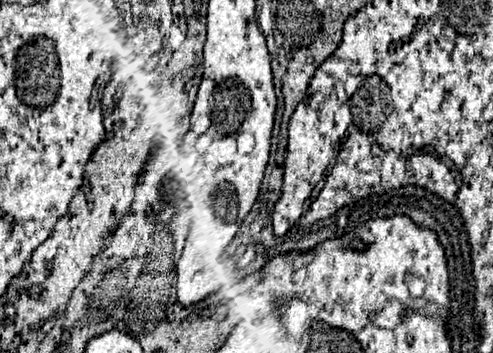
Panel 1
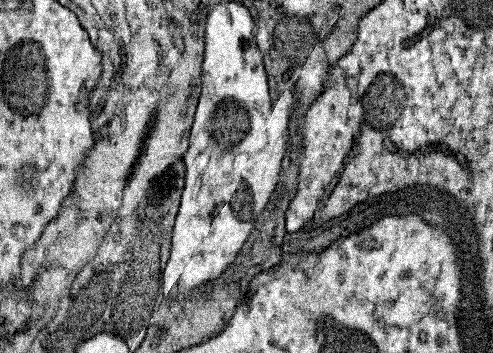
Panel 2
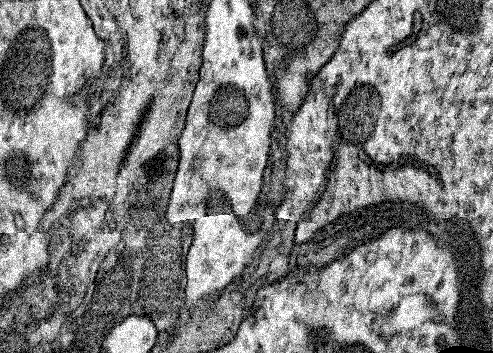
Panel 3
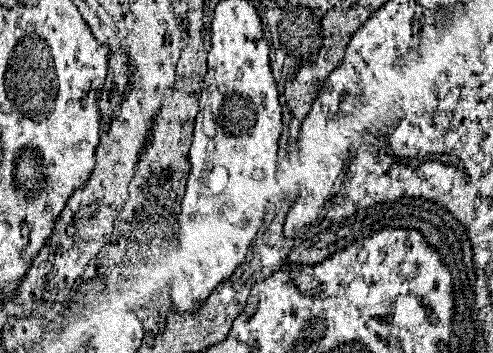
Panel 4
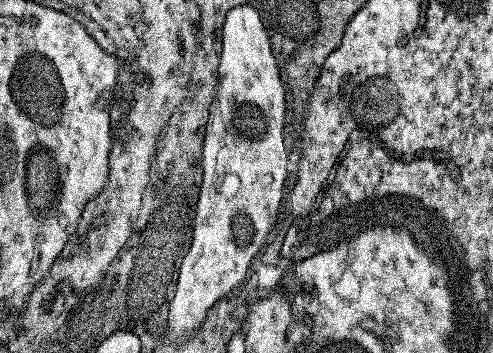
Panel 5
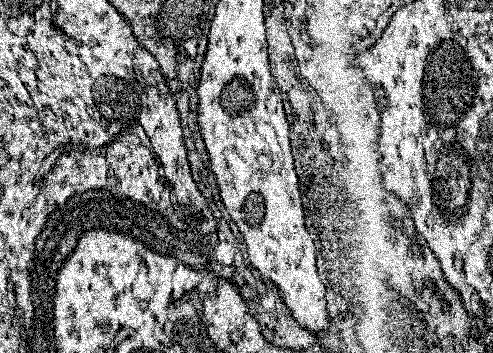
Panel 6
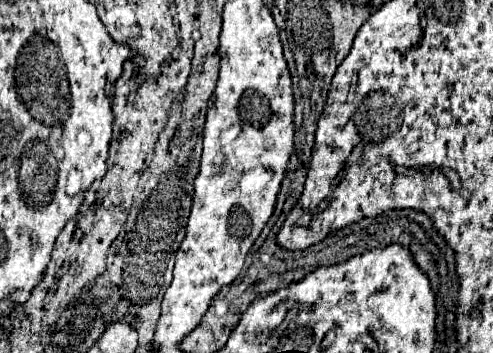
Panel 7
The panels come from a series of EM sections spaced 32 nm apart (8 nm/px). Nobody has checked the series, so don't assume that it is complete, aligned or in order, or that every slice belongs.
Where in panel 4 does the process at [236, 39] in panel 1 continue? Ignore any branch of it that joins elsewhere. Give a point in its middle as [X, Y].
[238, 126]

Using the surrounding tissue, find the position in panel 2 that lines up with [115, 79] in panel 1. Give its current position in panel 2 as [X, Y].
[99, 84]

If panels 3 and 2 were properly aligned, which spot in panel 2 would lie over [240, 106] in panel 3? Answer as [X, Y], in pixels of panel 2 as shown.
[243, 121]

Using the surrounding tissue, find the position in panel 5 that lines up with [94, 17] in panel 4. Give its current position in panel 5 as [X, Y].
[99, 31]

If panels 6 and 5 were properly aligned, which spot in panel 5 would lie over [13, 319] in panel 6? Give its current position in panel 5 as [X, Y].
[490, 311]

